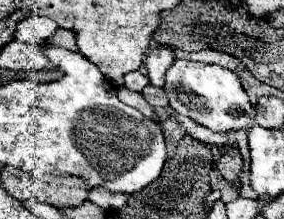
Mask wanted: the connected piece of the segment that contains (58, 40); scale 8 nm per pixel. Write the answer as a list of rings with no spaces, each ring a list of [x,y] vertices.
[[[57,29],[57,35],[53,35],[49,41],[47,41],[49,45],[55,45],[55,47],[65,47],[65,49],[69,49],[69,51],[79,51],[79,47],[77,47],[77,43],[75,43],[75,35],[73,35],[73,31],[69,31],[69,29]]]

